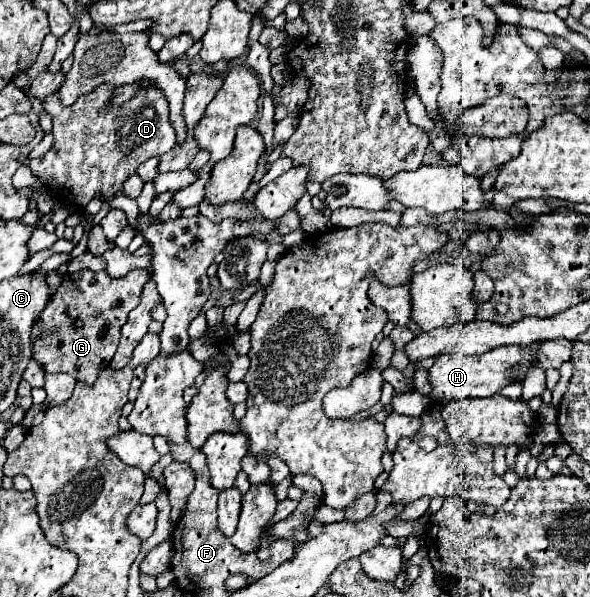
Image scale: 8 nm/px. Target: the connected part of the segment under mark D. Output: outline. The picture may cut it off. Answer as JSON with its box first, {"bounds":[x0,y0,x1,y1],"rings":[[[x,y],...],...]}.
{"bounds":[29,85,175,207],"rings":[[[101,85],[89,95],[81,95],[71,107],[61,105],[59,93],[53,93],[43,101],[43,109],[53,119],[53,145],[47,153],[33,159],[29,167],[33,175],[37,175],[41,183],[47,185],[49,193],[57,201],[69,203],[69,207],[85,207],[97,195],[101,199],[107,199],[109,195],[119,191],[123,181],[129,175],[133,175],[143,161],[155,155],[163,155],[175,147],[175,131],[169,123],[169,109],[161,89],[147,87],[139,91],[131,101],[127,101],[123,107],[109,107],[109,99],[113,91],[115,89],[111,85]]]}

